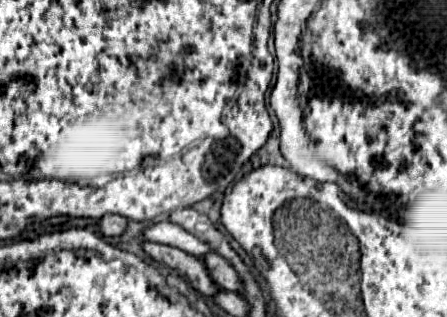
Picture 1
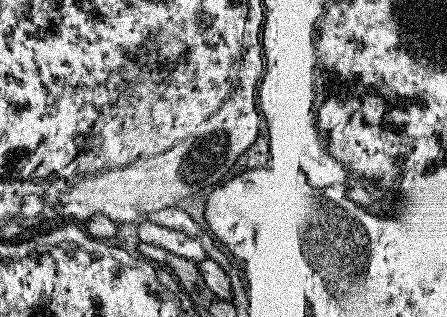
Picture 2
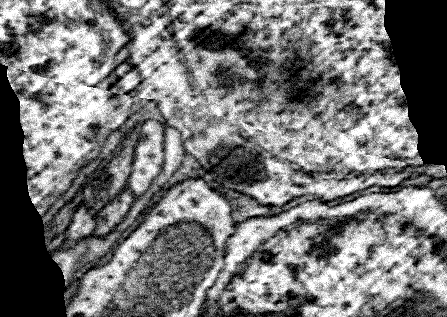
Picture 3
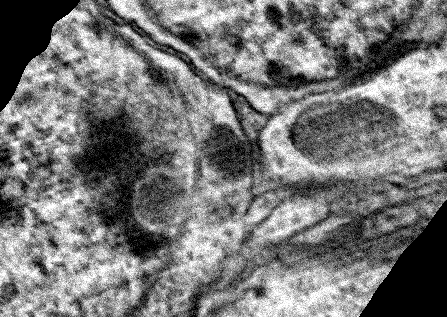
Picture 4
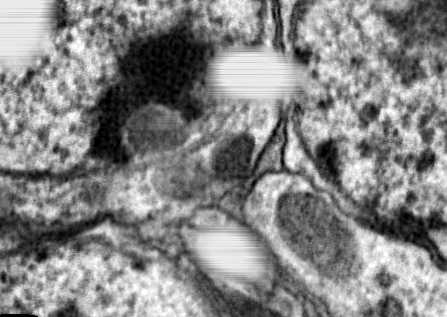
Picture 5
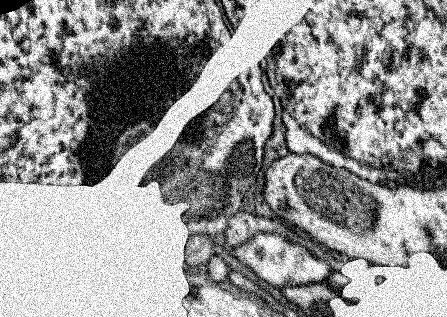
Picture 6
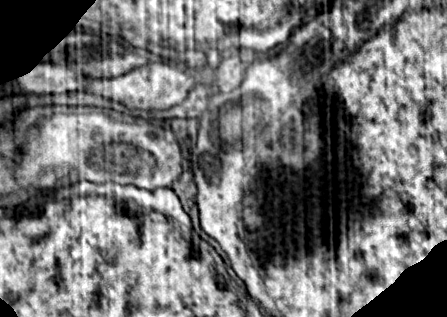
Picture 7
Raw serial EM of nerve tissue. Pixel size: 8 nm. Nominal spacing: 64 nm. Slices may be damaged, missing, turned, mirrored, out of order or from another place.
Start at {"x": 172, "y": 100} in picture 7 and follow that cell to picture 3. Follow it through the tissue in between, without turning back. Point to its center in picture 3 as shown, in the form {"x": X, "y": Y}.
{"x": 147, "y": 156}

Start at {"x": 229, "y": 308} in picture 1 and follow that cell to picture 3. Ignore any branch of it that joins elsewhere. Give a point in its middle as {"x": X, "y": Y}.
{"x": 83, "y": 222}

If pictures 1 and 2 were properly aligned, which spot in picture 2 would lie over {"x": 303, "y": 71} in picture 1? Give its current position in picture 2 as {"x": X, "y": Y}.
{"x": 319, "y": 71}

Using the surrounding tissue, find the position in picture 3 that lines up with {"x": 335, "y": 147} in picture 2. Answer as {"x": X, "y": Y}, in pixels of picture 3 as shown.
{"x": 263, "y": 254}

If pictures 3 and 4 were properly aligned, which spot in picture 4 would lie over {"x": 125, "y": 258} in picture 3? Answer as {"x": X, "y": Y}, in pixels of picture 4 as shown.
{"x": 369, "y": 172}

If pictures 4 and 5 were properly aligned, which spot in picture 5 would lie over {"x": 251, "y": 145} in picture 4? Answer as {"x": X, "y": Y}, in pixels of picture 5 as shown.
{"x": 251, "y": 173}

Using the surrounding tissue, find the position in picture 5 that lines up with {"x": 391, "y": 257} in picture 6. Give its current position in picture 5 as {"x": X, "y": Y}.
{"x": 342, "y": 294}

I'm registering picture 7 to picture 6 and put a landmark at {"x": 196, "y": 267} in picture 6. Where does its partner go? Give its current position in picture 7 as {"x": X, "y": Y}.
{"x": 232, "y": 52}

